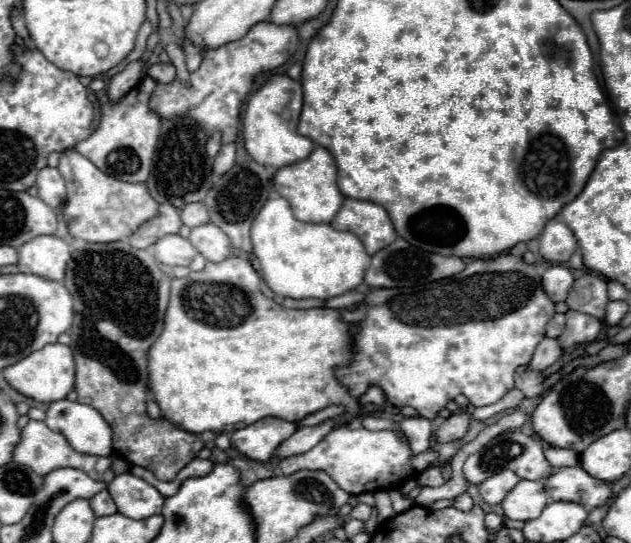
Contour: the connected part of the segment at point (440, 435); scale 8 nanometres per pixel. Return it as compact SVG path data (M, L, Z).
M471 407L467 413L459 411L459 413L453 413L449 419L443 421L443 425L437 429L435 433L435 439L437 443L449 443L449 441L455 441L455 439L461 439L467 429L469 429L469 421L471 421Z

